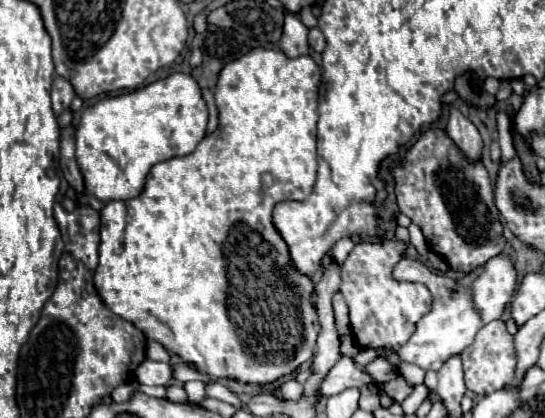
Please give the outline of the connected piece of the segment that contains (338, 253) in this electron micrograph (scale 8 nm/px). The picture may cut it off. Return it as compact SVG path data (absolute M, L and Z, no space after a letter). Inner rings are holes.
M347 236L347 238L341 238L335 246L333 246L333 250L331 250L331 256L339 262L339 264L343 264L343 260L347 258L347 254L351 252L351 238Z

